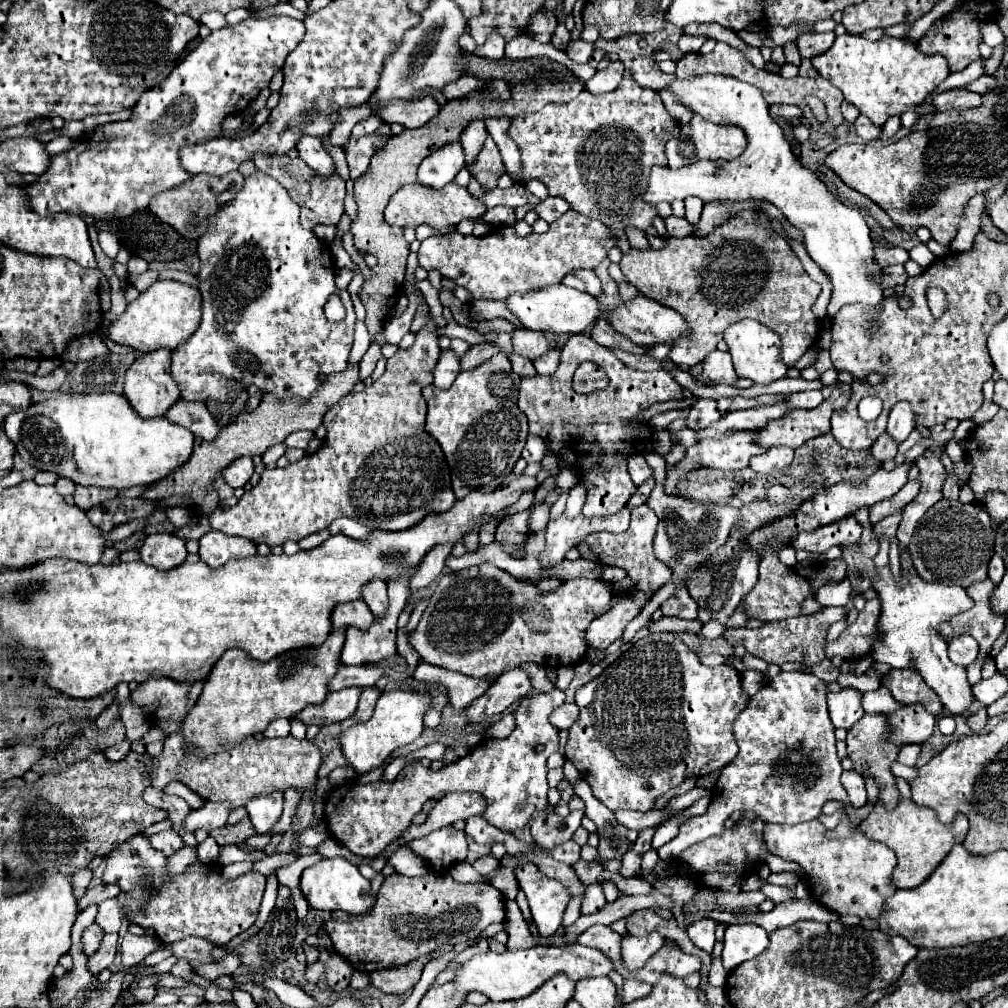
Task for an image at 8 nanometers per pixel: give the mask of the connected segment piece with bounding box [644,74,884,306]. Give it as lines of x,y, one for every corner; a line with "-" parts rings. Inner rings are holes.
704,74
690,80
676,80
668,86
680,102
688,104
696,114
716,122
716,124
734,124
748,134
746,150
730,162
708,162
700,160
692,166
678,170
654,166
650,174
650,184
644,194
644,200
650,204
684,200
696,196
702,202
714,200
764,200
774,204
796,228
804,232
804,246
810,258
828,270
832,282
832,300
830,306
844,306
864,302
868,306
880,306
884,296
878,284
880,268
874,262
870,228
866,226
862,214
850,206
844,206
836,196
828,192
824,182
806,166
802,166
790,150
790,144
784,140
782,128
770,118
768,104
762,98
762,92
732,76
714,76

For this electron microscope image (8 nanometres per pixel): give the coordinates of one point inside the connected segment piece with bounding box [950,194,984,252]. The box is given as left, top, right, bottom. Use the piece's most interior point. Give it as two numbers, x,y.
964,239

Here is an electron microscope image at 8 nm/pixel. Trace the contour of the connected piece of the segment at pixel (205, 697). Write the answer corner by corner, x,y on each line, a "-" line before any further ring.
334,630
322,646
280,654
270,662
250,660
242,650
228,650
212,668
208,684
180,724
184,742
194,756
208,756
240,744
246,736
262,732
276,718
292,718
308,704
324,702
328,680
338,670
338,654
344,646
344,630

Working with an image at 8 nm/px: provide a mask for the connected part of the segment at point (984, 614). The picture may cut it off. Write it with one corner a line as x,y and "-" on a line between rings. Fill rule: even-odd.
990,580
976,582
970,588
966,588
970,598
974,600
974,608
964,612
964,614
958,614
950,620
950,626
954,628
954,636
970,634
980,644
978,658
966,668
968,670
968,682
972,686
976,682
980,682
980,668
982,668
984,660
988,658
998,636
1004,632
1004,618
990,610
990,594
994,588
996,586
-
966,624
968,624
968,630
964,630

